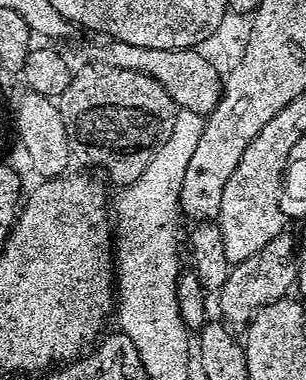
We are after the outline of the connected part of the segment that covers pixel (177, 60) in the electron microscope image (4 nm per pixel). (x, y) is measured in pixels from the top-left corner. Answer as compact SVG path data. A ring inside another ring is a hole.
M114 40L104 43L104 46L93 54L94 61L104 62L113 68L125 68L128 72L142 72L145 76L153 76L153 80L157 80L157 84L161 84L161 88L169 92L178 109L206 116L219 103L223 94L223 78L217 68L213 68L213 64L209 64L209 60L199 54L198 49L137 48L137 44Z

